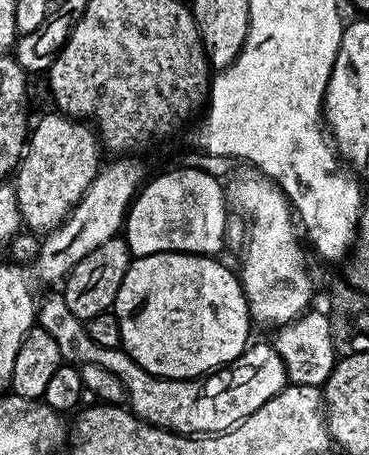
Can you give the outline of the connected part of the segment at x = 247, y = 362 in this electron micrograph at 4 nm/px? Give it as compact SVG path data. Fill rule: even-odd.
M57 292L40 299L36 321L53 337L66 363L99 364L109 369L124 386L128 409L143 421L172 430L174 434L208 436L232 430L287 385L284 362L273 344L250 345L231 365L226 364L202 378L160 378L135 364L124 349L95 344L86 323L67 308L64 293Z

